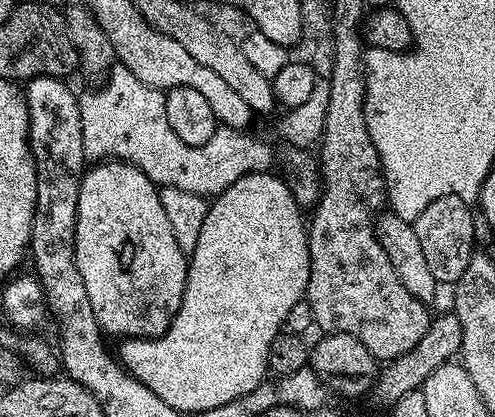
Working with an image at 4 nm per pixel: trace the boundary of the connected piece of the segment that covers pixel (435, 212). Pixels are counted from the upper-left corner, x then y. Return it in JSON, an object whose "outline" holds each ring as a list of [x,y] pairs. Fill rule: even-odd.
{"outline":[[[446,196],[437,198],[437,202],[429,202],[429,206],[425,206],[425,210],[421,210],[421,214],[413,221],[417,239],[421,242],[421,251],[425,254],[436,285],[454,286],[461,274],[465,274],[476,251],[474,215],[476,216],[476,213],[472,205],[456,196]]]}

